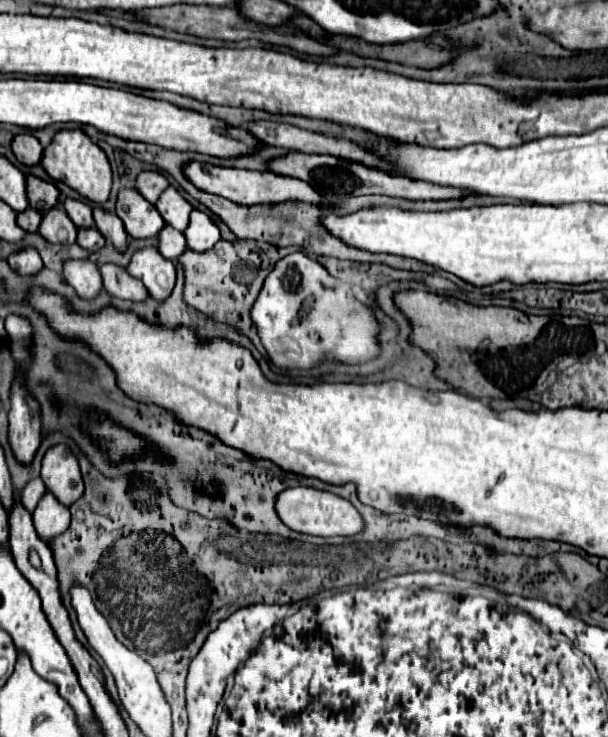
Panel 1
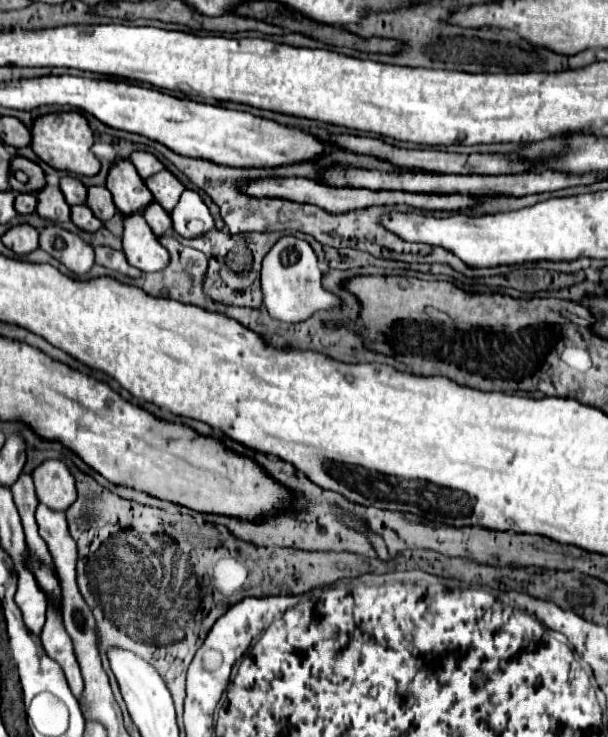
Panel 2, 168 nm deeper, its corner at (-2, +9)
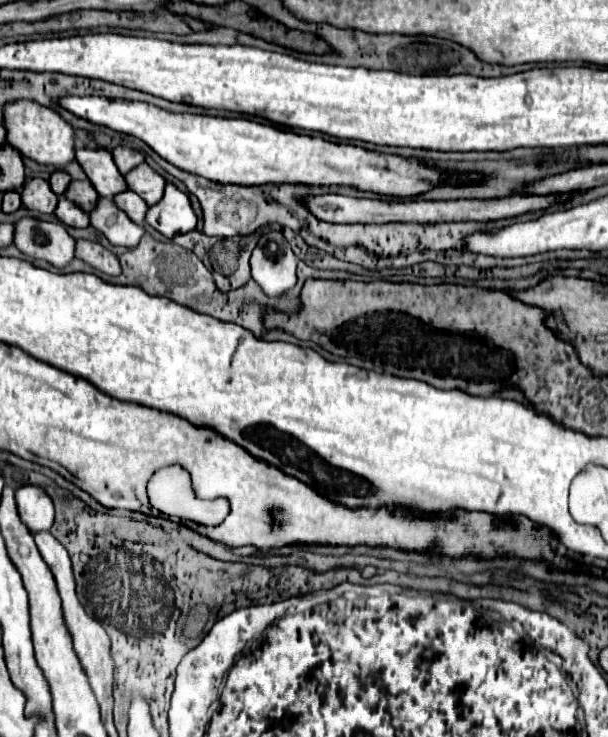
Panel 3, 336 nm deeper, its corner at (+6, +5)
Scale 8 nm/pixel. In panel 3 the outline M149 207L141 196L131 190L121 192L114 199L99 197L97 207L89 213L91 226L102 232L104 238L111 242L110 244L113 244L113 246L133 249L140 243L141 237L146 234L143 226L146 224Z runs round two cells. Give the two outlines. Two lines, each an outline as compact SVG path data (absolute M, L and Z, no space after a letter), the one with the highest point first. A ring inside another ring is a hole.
M131 190L121 192L120 195L115 196L113 202L125 212L126 216L129 216L133 223L141 226L146 224L147 211L150 206L135 192Z
M99 197L97 207L89 213L91 226L104 234L113 246L124 246L133 249L141 241L141 237L146 234L143 226L133 223L125 212L114 204L113 199Z

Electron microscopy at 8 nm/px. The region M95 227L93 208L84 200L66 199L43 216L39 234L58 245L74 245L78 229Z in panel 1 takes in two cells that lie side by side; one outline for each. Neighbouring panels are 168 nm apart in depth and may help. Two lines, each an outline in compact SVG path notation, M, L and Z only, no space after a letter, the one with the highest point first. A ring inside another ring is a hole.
M68 198L61 205L64 206L69 219L73 221L73 224L78 229L95 227L93 208L84 200L77 201L76 199Z
M60 205L44 214L38 232L49 243L65 246L76 243L78 228Z

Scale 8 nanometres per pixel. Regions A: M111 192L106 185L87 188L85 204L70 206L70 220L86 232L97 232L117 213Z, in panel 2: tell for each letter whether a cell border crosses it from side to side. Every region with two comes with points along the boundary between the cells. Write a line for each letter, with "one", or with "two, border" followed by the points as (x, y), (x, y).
A: two, border (85, 203), (94, 214), (104, 222)

